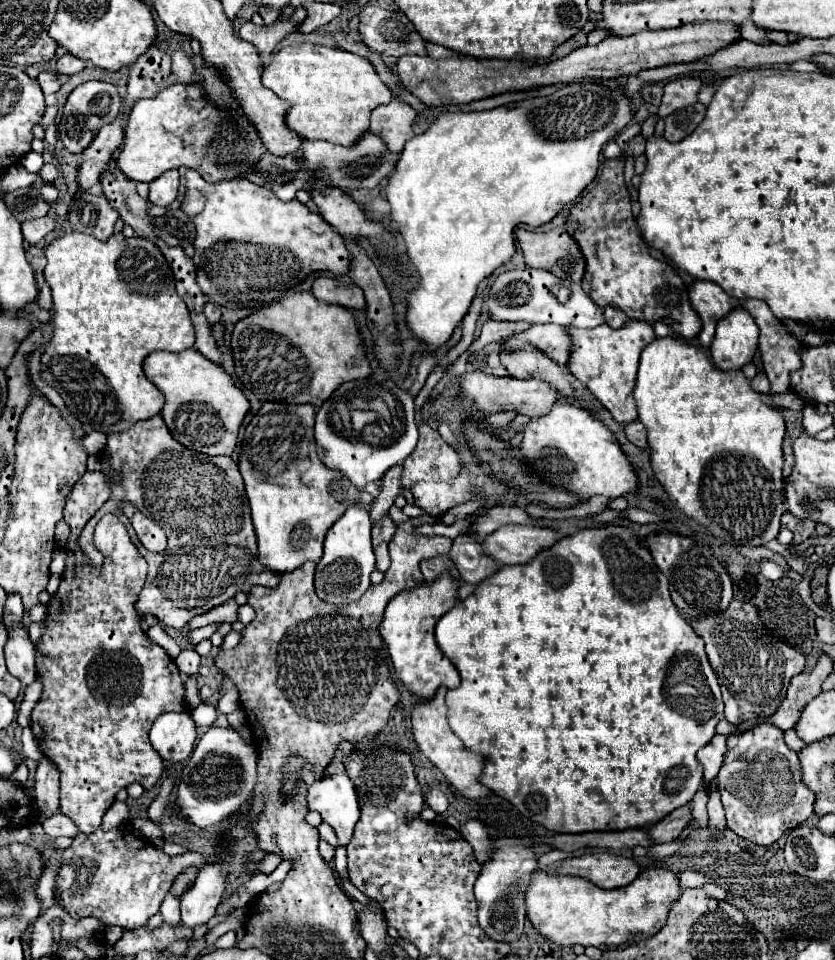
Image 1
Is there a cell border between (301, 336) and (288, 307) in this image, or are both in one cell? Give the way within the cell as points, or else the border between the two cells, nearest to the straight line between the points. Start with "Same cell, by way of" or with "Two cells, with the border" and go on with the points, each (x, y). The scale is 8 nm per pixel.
Same cell, by way of (302, 335)

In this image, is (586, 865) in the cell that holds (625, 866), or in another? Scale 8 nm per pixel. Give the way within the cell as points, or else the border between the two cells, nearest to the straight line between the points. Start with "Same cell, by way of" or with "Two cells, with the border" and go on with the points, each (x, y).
Same cell, by way of (610, 862), (594, 863), (586, 864)

